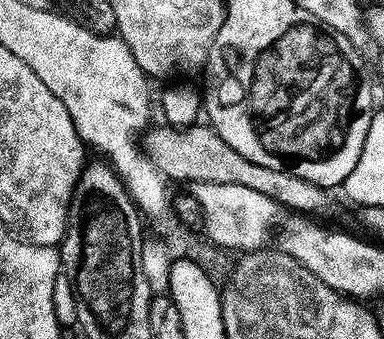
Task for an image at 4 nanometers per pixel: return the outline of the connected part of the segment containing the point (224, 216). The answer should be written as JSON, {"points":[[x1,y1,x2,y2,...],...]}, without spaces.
{"points":[[190,182,190,194,201,207,203,216,202,232,215,245,223,249,250,251,261,249,271,237,271,224,279,217,281,206,269,195,263,195,252,187,219,182]]}

